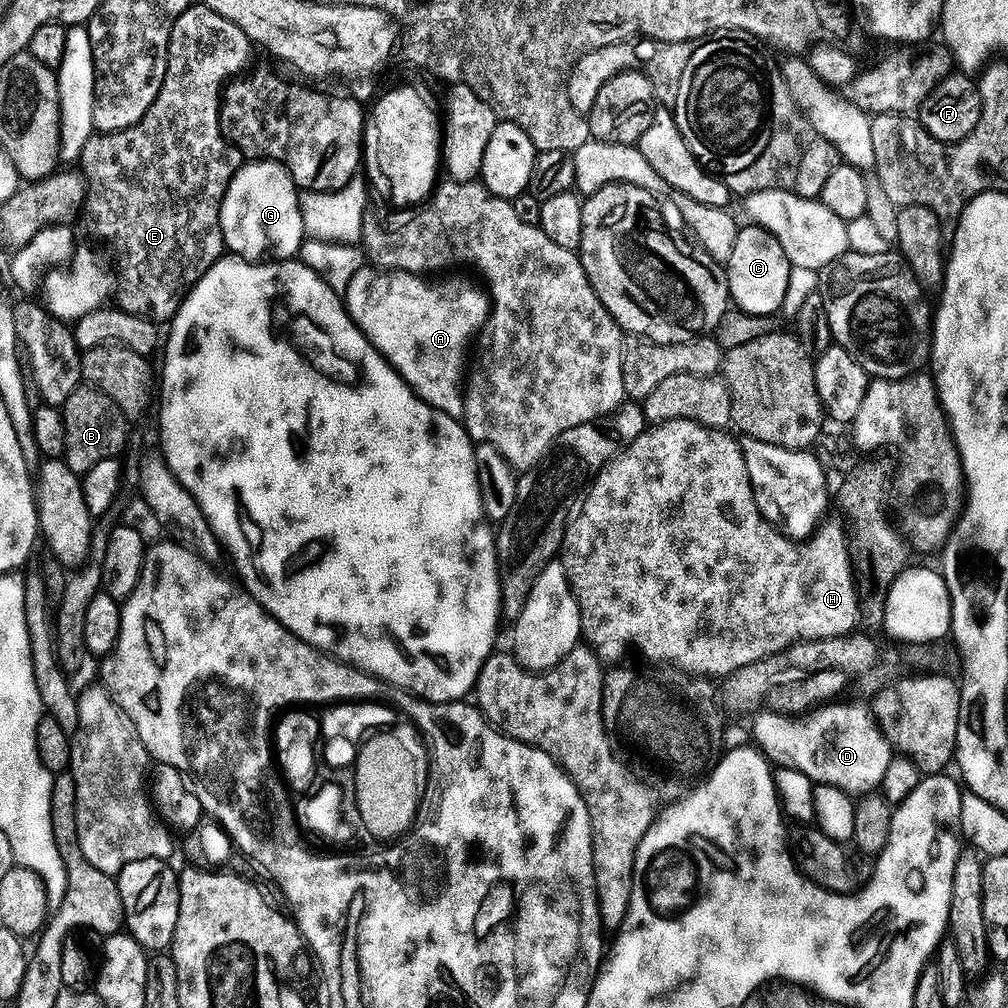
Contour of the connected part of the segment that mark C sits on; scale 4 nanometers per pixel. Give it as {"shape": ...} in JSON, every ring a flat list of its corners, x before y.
{"shape":[[747,225,738,234,733,254,726,266,729,297,735,307,752,316,777,315,786,298,791,265,781,242,759,225]]}

